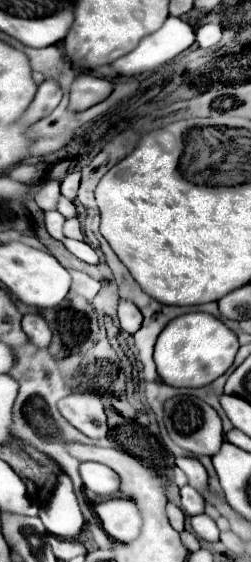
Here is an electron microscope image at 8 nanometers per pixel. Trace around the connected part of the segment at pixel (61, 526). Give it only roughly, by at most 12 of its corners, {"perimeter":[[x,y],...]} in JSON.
{"perimeter":[[58,476],[40,520],[50,534],[78,538],[84,518],[72,482]]}

